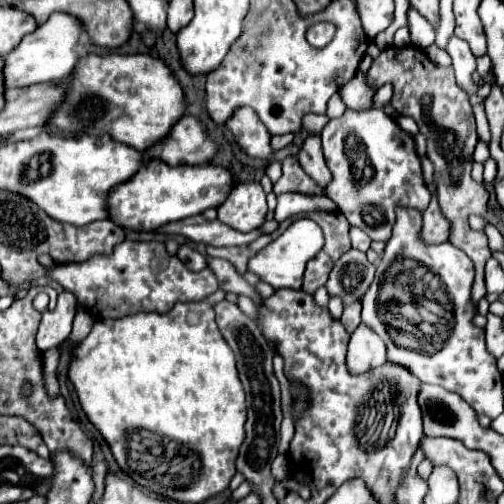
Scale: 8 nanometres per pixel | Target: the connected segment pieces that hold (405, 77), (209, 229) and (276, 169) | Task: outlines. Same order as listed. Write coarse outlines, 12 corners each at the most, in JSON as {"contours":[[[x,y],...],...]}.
{"contours":[[[415,46],[387,48],[367,72],[427,138],[449,242],[475,264],[471,300],[487,294],[489,192],[471,178],[477,144],[453,68]],[[191,216],[159,228],[211,246],[251,244],[263,230],[247,234],[221,220]],[[251,108],[237,110],[225,124],[249,156],[269,160],[267,176],[277,182],[271,134]]]}

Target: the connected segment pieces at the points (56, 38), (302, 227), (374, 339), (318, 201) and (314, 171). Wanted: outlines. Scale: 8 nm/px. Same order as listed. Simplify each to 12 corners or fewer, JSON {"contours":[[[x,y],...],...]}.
{"contours":[[[55,12],[5,56],[3,86],[71,74],[83,30]],[[299,218],[249,260],[279,288],[301,290],[323,232]],[[361,324],[347,366],[363,374],[385,362],[385,342]],[[297,192],[277,196],[275,220],[283,222],[309,210],[335,212],[337,206],[321,196]],[[319,136],[299,152],[299,164],[323,190],[331,182]]]}

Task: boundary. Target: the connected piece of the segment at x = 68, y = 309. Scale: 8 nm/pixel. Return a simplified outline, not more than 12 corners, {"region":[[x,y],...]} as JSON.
{"region":[[61,292],[55,310],[43,312],[37,334],[41,352],[69,336],[75,296]]}

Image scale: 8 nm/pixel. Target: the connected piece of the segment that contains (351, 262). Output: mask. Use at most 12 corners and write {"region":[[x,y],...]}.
{"region":[[349,250],[335,262],[327,290],[343,304],[361,300],[375,266]]}

